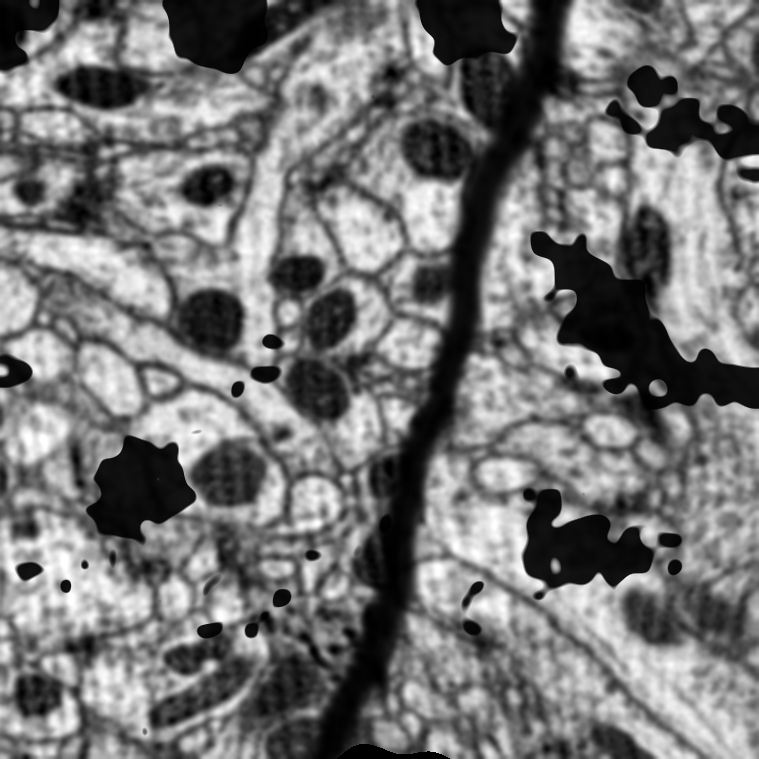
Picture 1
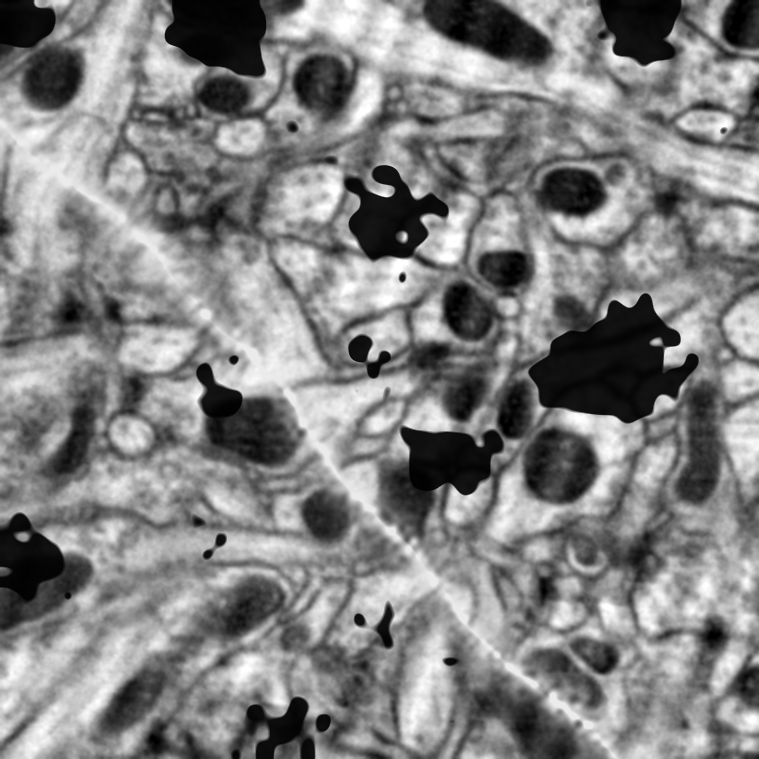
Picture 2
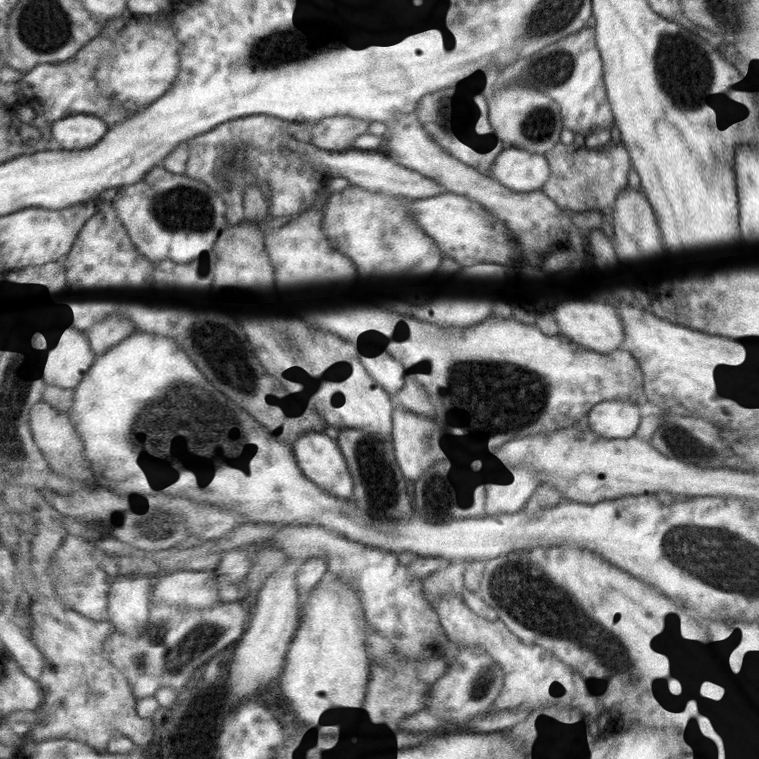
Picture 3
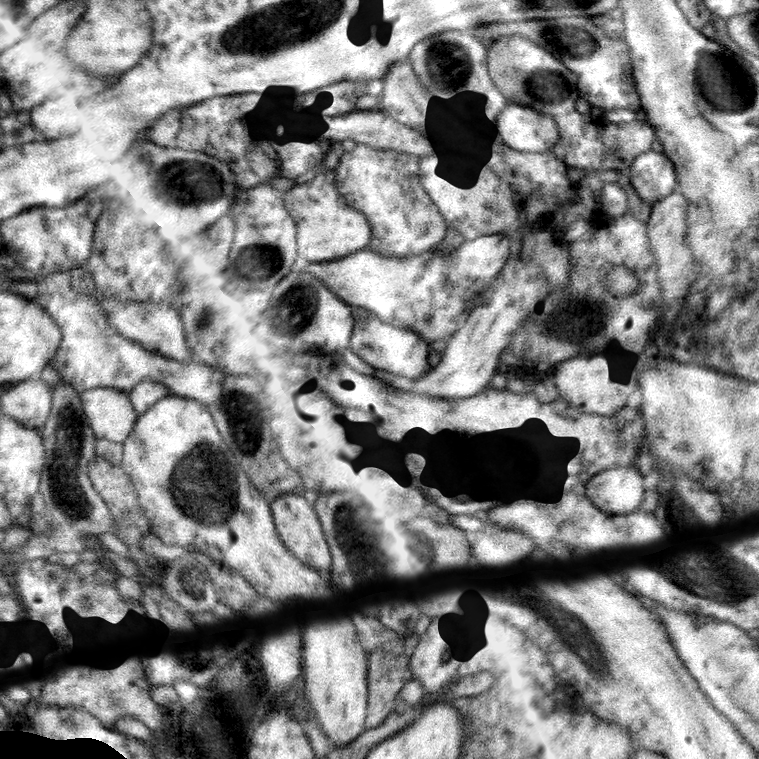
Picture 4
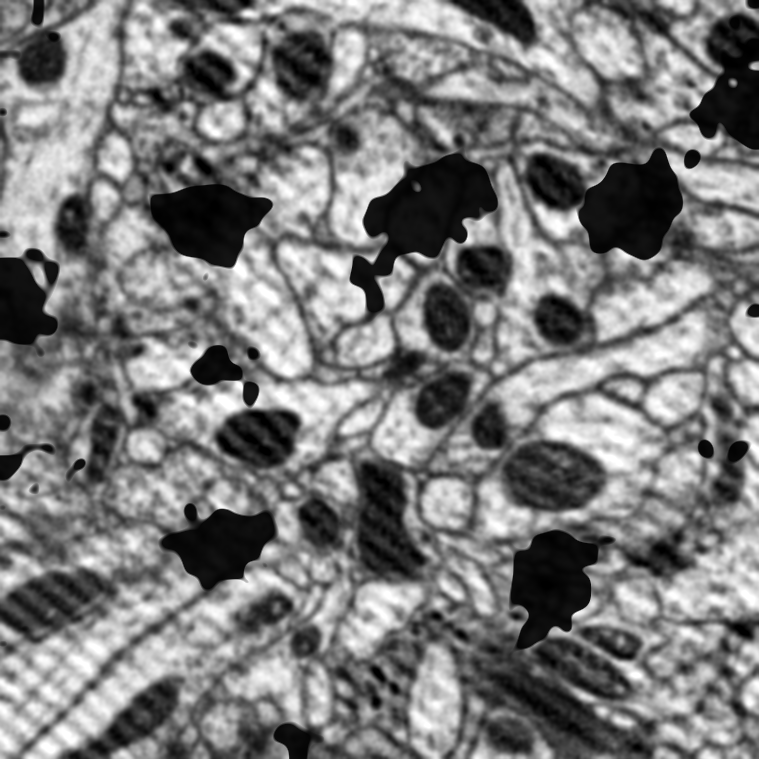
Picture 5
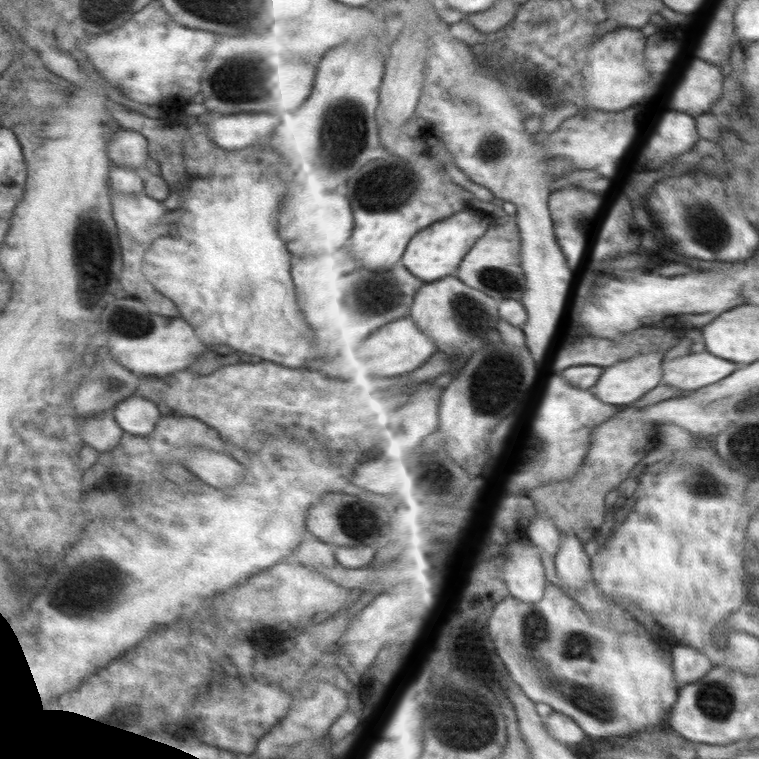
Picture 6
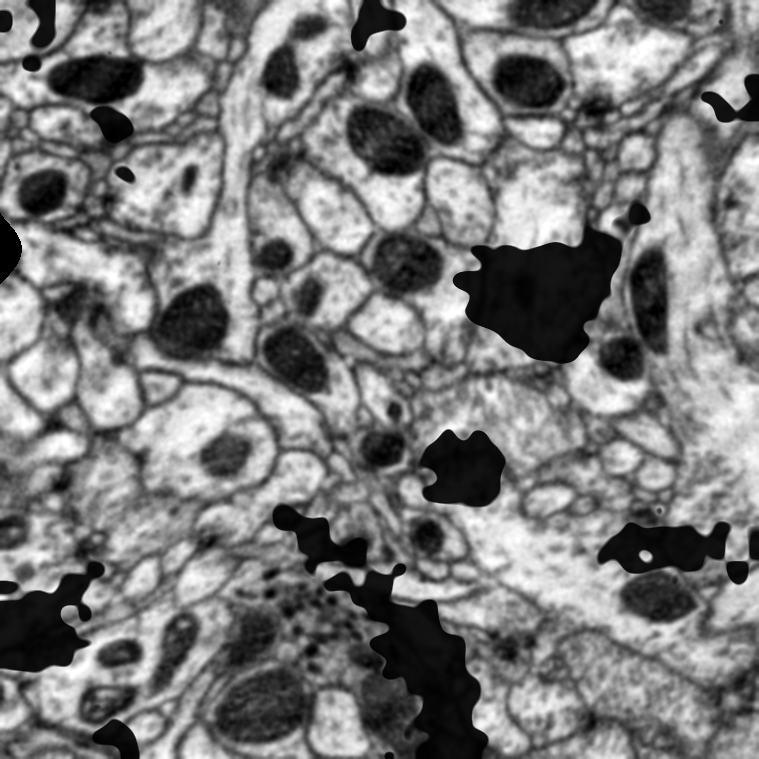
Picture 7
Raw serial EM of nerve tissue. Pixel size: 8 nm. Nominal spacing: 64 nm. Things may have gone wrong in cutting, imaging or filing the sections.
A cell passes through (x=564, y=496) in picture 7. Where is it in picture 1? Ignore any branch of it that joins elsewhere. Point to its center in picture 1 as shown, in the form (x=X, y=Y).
(x=507, y=472)

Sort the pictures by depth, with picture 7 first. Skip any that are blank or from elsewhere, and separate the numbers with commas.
7, 6, 1, 5, 2, 4, 3

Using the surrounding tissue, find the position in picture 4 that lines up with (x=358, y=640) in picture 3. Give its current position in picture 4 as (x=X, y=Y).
(x=352, y=631)

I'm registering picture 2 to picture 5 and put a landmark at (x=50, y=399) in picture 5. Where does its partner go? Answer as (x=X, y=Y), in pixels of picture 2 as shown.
(x=35, y=381)

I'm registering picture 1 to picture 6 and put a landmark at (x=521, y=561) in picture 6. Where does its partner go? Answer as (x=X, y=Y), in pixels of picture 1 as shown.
(x=230, y=588)

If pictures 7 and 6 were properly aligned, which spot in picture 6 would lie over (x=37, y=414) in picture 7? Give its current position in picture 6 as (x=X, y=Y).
(x=695, y=391)

